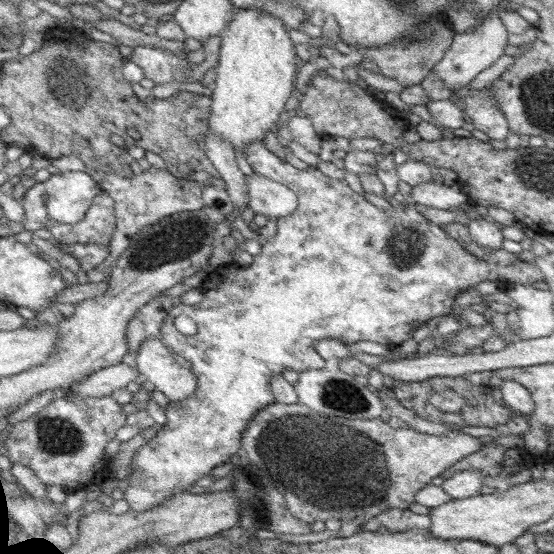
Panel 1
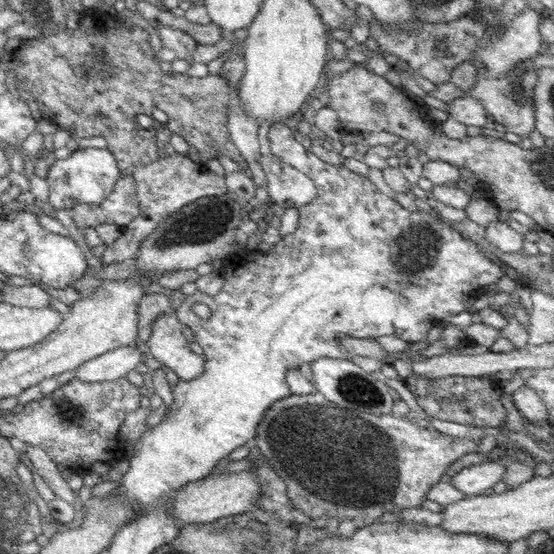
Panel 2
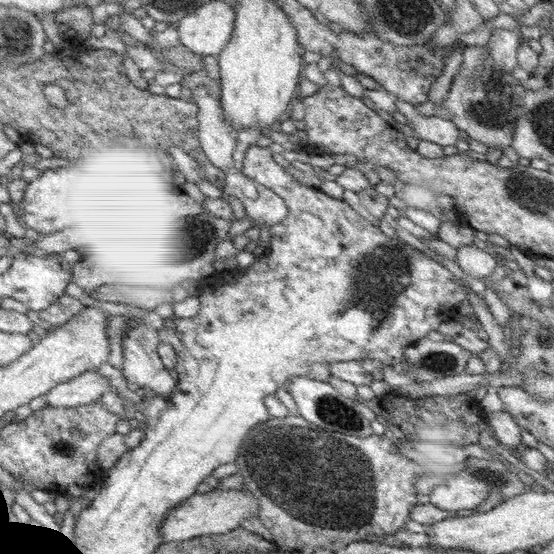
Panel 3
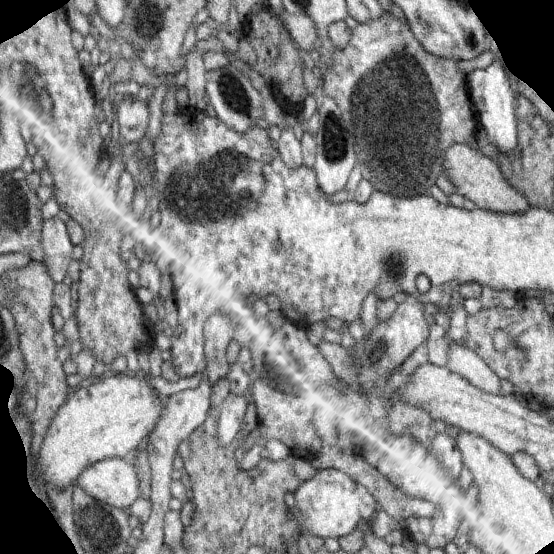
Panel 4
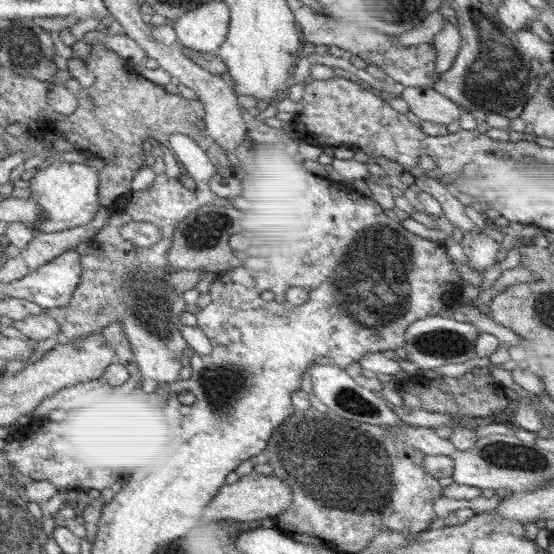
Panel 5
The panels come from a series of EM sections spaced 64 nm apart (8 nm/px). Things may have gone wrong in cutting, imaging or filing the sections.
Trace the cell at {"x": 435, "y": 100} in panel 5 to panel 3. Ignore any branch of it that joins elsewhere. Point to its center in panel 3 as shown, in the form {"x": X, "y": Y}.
{"x": 434, "y": 129}

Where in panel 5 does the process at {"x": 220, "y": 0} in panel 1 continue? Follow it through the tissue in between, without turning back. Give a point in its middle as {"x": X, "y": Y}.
{"x": 203, "y": 29}

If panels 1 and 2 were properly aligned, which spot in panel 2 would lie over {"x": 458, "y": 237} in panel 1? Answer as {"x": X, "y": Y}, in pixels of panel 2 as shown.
{"x": 477, "y": 236}

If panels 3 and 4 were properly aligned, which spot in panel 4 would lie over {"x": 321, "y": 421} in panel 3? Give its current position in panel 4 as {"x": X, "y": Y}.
{"x": 348, "y": 151}

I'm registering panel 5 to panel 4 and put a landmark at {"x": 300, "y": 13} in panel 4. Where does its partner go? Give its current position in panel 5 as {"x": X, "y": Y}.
{"x": 478, "y": 443}

